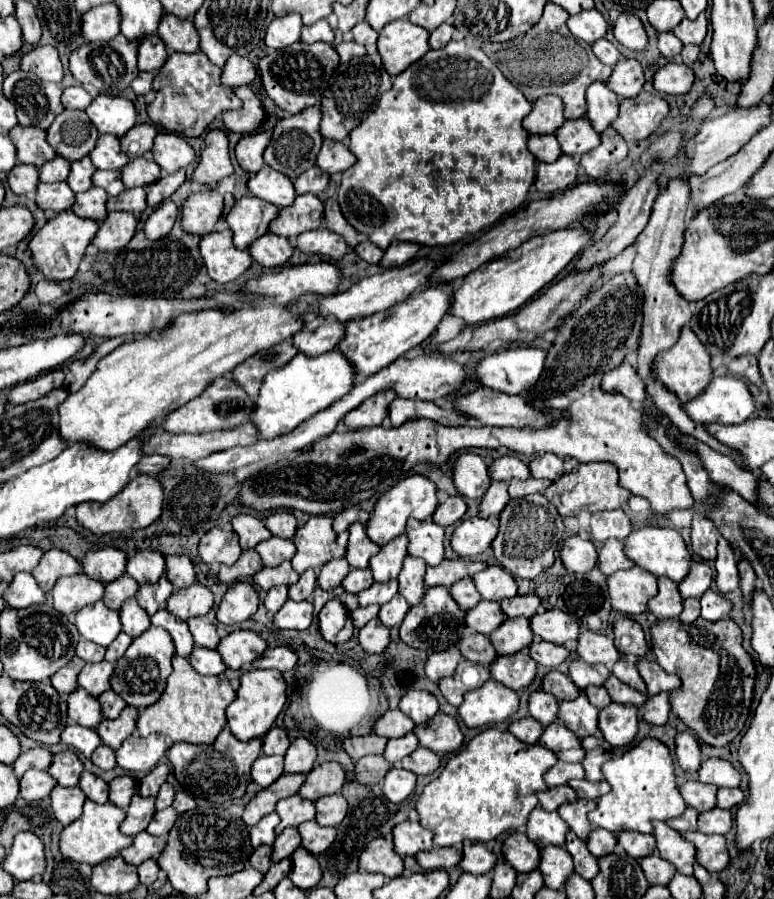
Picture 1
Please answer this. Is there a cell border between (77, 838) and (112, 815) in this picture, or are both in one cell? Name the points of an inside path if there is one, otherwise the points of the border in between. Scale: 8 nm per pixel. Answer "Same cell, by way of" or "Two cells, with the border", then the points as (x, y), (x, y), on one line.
Same cell, by way of (105, 827)

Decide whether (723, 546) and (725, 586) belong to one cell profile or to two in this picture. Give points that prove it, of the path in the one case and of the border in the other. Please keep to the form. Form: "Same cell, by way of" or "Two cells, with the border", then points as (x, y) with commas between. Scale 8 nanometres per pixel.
Same cell, by way of (731, 562), (724, 583)

